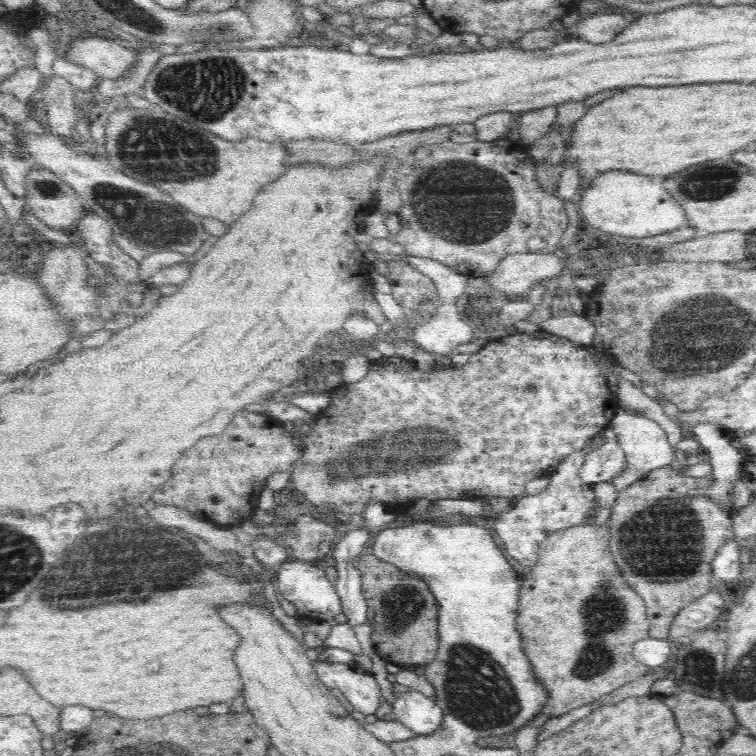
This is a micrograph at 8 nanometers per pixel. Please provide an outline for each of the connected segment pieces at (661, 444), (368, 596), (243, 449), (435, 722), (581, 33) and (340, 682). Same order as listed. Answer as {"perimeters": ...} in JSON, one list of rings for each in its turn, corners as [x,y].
{"perimeters":[[[[618,408],[611,420],[611,427],[616,433],[618,444],[622,447],[627,458],[626,468],[611,480],[618,492],[645,477],[651,470],[672,464],[679,456],[677,450],[668,442],[664,430],[654,420],[642,417],[642,415],[629,414],[628,411]]],[[[366,551],[356,558],[362,573],[361,589],[368,607],[374,610],[372,647],[379,657],[403,668],[429,665],[439,648],[439,606],[428,585],[418,575],[404,572]]],[[[240,409],[240,412],[236,412],[232,424],[227,426],[222,434],[206,436],[180,455],[171,468],[171,477],[156,489],[151,499],[158,505],[174,505],[186,509],[196,518],[215,526],[225,527],[243,520],[252,520],[258,496],[262,489],[266,488],[266,478],[274,472],[290,473],[291,464],[300,456],[300,447],[290,432],[284,429],[283,423],[270,414],[251,413]]],[[[412,689],[400,694],[393,704],[393,714],[396,720],[418,735],[436,732],[444,718],[444,712],[434,699]]],[[[596,14],[576,22],[572,34],[592,44],[602,44],[614,40],[614,36],[624,28],[626,28],[626,20],[620,14]]],[[[314,661],[314,671],[318,679],[329,689],[338,689],[350,702],[354,711],[361,712],[364,716],[375,714],[380,706],[382,694],[379,685],[374,684],[374,677],[354,664],[325,664],[324,662]]]]}

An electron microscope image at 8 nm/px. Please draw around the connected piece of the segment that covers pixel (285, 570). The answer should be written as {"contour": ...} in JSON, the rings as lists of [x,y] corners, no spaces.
{"contour":[[[290,559],[282,564],[277,571],[278,590],[286,600],[292,602],[297,616],[312,621],[328,621],[341,619],[342,605],[336,592],[335,583],[328,580],[325,570],[316,567],[316,564]]]}

